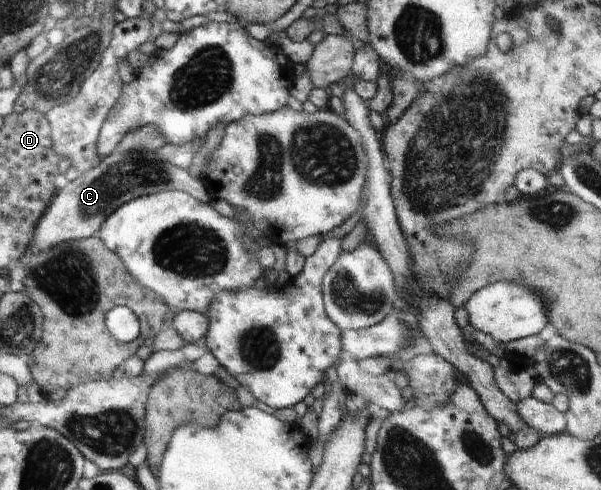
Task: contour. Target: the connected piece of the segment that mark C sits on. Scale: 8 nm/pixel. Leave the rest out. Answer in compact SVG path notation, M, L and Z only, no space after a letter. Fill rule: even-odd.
M138 150L128 154L112 153L80 173L75 180L64 182L54 203L47 209L47 215L39 221L33 243L40 251L46 251L52 245L97 237L104 219L123 203L140 196L172 190L186 192L202 203L211 202L208 189L198 178L192 177L185 169L164 163L154 152Z

